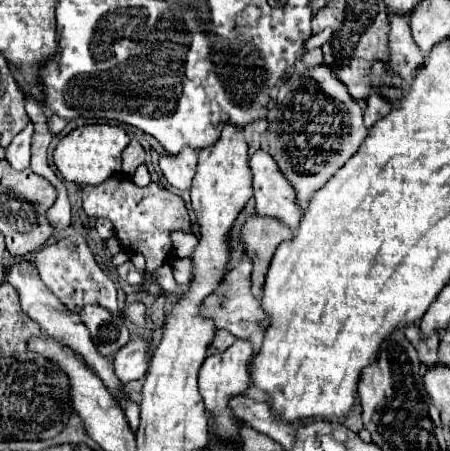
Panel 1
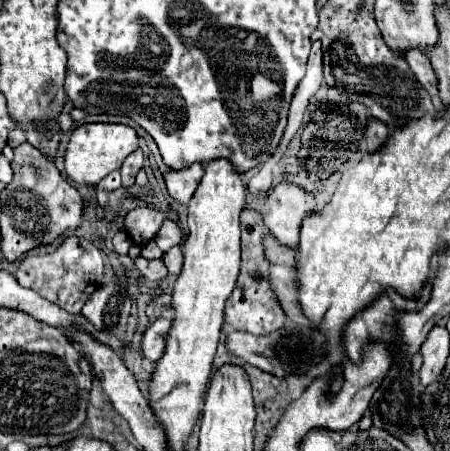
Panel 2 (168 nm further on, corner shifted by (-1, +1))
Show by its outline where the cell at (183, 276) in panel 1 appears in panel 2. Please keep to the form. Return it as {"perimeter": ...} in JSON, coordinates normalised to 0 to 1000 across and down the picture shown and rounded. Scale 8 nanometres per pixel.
{"perimeter":[[[380,548],[371,561],[362,561],[362,579],[376,596],[380,610],[398,610],[402,592],[407,592],[407,561],[398,548]]]}

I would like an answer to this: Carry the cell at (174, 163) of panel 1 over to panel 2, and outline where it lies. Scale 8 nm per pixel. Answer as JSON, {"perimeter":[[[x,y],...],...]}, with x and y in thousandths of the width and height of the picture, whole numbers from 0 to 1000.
{"perimeter":[[[433,361],[424,370],[416,370],[416,375],[367,384],[367,410],[371,410],[376,432],[393,450],[416,455],[420,441],[429,437],[433,419],[438,419],[438,410],[447,406],[447,392],[451,392],[451,370],[442,361]]]}

